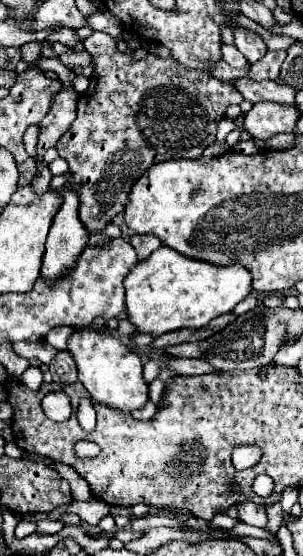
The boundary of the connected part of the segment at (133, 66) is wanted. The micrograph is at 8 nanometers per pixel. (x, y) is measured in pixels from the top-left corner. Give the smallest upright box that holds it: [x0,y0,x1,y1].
[55,31,243,233]

